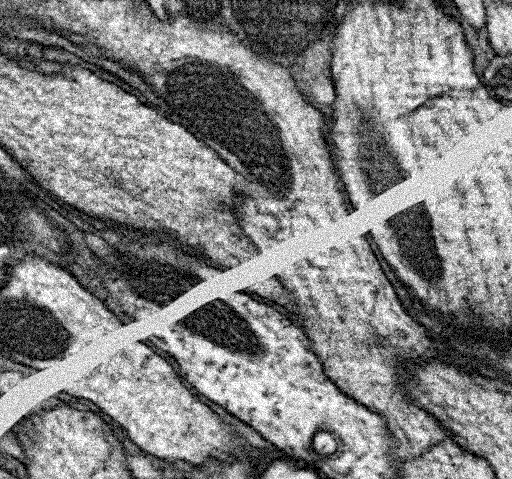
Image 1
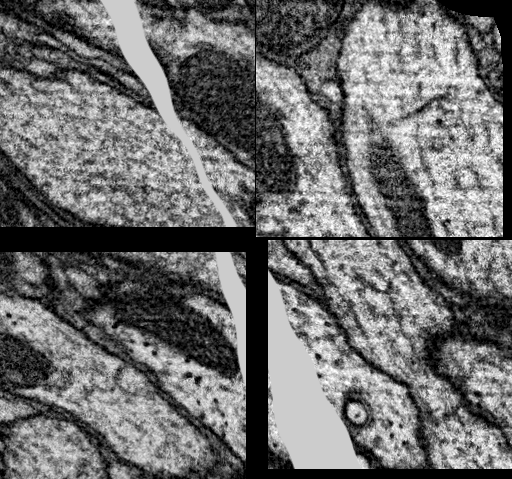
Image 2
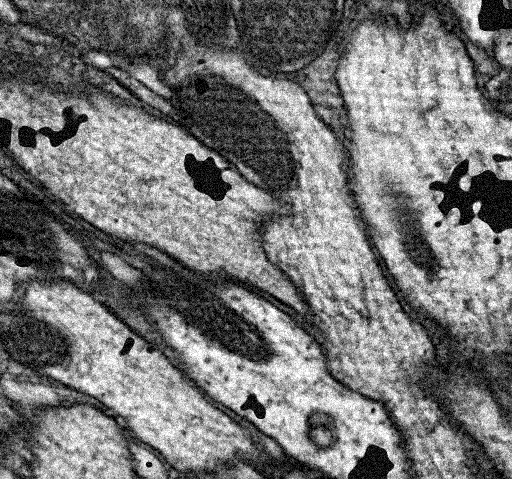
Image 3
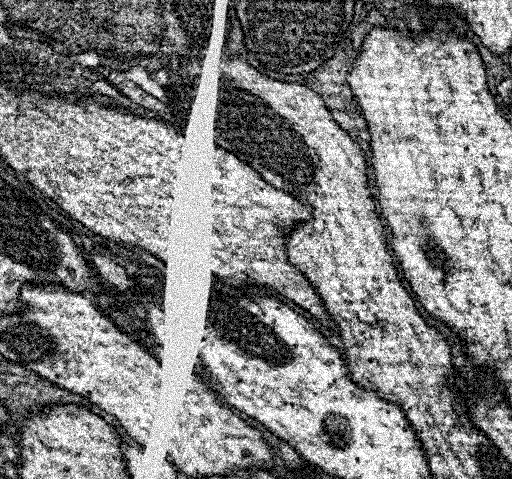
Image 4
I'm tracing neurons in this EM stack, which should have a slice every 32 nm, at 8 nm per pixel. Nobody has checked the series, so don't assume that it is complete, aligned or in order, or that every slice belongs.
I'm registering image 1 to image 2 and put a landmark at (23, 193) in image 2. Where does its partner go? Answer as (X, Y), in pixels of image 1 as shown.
(30, 190)

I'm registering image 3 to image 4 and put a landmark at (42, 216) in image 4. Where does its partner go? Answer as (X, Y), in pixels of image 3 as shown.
(54, 218)

